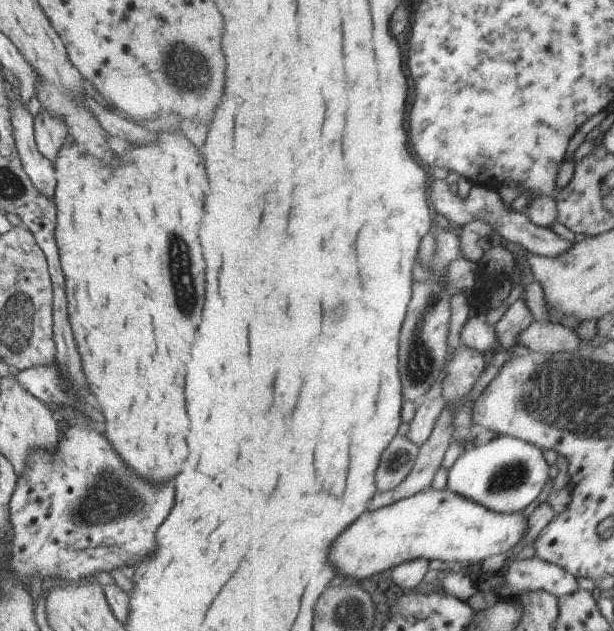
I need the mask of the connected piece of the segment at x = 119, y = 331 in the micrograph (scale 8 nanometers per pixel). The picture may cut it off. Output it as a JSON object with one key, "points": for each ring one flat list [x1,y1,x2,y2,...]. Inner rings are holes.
{"points":[[178,131,174,135,158,135,156,141,146,145,130,145,118,137,108,137,108,147,114,151,114,163,102,165,98,158,86,153,72,139,66,139,54,158,54,175,56,185,52,194,55,205,54,239,59,255,59,264,64,278,67,314,71,325,72,335,76,339,76,347,82,361,82,373,86,377,90,393,96,399,102,415,104,415,104,435,108,437,110,445,122,457,122,461,132,467,140,477,148,477,150,481,164,481,174,477,184,459,186,459,186,443,184,437,188,433,188,417,184,407,184,365,188,361,188,349,194,339,194,331,198,327,198,315,204,303,204,261,198,241,198,223,200,223,200,207,202,197,206,191,206,175,204,175,204,159,200,157,198,149]]}

